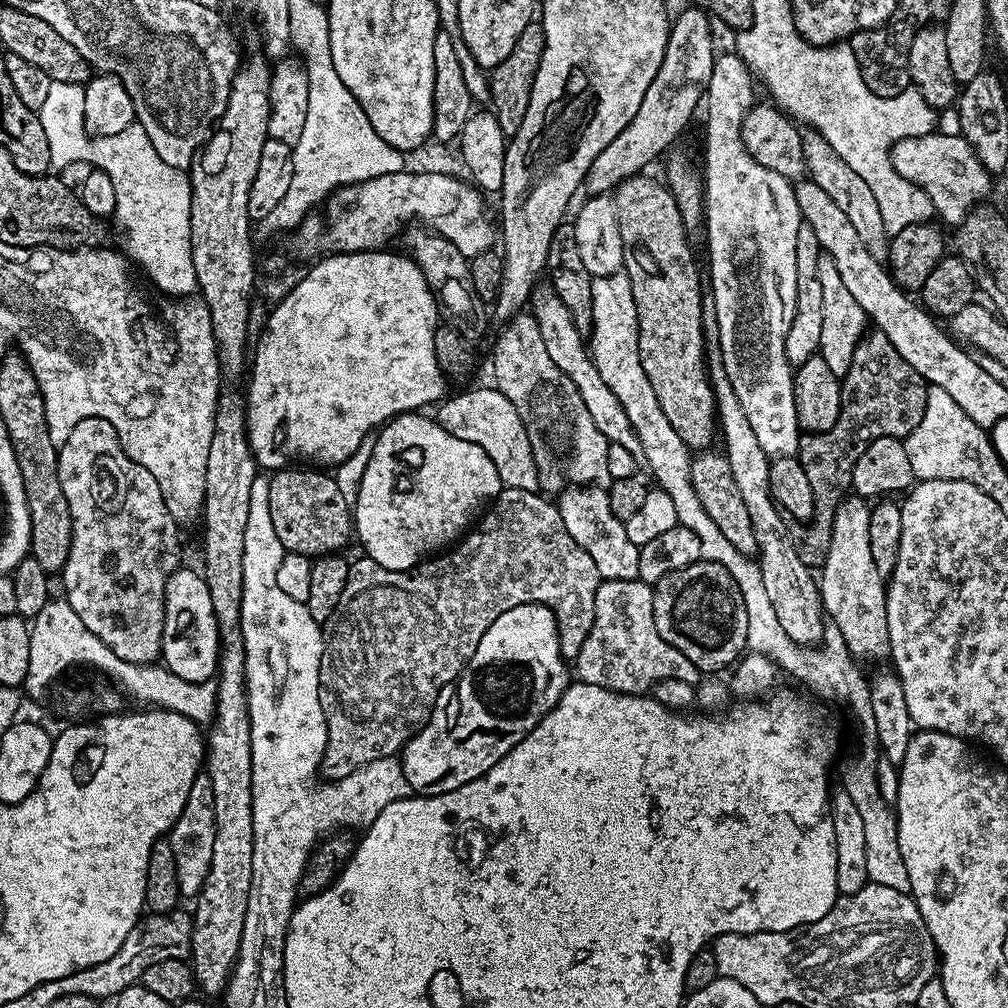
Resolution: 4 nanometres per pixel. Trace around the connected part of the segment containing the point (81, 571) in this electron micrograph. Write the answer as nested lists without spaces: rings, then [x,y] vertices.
[[[82,418],[74,430],[70,430],[70,438],[58,449],[58,482],[62,482],[62,494],[66,494],[66,502],[70,502],[70,518],[72,519],[72,541],[70,542],[70,558],[66,558],[66,566],[62,573],[64,579],[64,592],[75,614],[82,618],[87,630],[97,635],[113,651],[118,658],[131,664],[155,664],[161,659],[160,647],[164,637],[164,587],[169,576],[181,567],[180,560],[180,532],[176,520],[166,510],[166,502],[162,498],[162,490],[158,490],[158,482],[154,482],[154,474],[146,470],[134,458],[124,453],[120,445],[120,436],[116,428],[106,418]]]

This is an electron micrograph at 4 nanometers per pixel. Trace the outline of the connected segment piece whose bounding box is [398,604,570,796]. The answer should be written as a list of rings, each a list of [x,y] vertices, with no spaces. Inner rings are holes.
[[[523,604],[514,606],[514,610],[506,610],[506,614],[498,617],[494,626],[490,626],[490,630],[486,630],[486,634],[482,634],[467,666],[460,671],[459,676],[452,681],[451,685],[441,692],[440,697],[436,700],[436,709],[432,711],[428,723],[408,739],[408,743],[399,753],[400,765],[406,774],[406,782],[410,782],[413,793],[422,796],[446,794],[450,790],[458,790],[458,786],[466,786],[466,782],[474,782],[474,778],[478,778],[482,774],[486,774],[486,770],[490,770],[490,766],[494,766],[506,754],[510,754],[510,750],[514,750],[514,746],[518,746],[518,742],[522,742],[522,738],[526,738],[526,734],[530,734],[530,730],[534,730],[534,726],[538,726],[538,722],[542,722],[542,718],[546,718],[546,714],[550,714],[550,710],[554,710],[558,698],[569,686],[568,672],[570,676],[569,665],[560,652],[560,635],[556,625],[556,615],[552,613],[552,609],[547,608],[544,604]]]

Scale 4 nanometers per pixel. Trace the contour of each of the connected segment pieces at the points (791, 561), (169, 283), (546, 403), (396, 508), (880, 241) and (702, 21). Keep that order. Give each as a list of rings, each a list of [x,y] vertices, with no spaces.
[[[710,294],[701,295],[702,326],[704,327],[704,355],[706,371],[712,385],[718,415],[718,432],[724,436],[722,451],[730,462],[730,474],[734,474],[734,482],[742,493],[742,503],[750,514],[750,526],[754,526],[756,552],[762,574],[762,586],[766,586],[766,595],[774,606],[774,614],[778,614],[778,623],[792,641],[801,646],[816,646],[823,641],[826,627],[824,604],[820,600],[820,586],[813,569],[807,568],[798,558],[796,545],[784,531],[789,521],[772,499],[770,488],[770,457],[762,450],[754,430],[750,430],[750,422],[746,422],[738,398],[734,394],[734,386],[730,386],[730,378],[726,378],[726,366],[722,362],[722,350],[718,342],[718,314],[714,310],[714,298]]]
[[[52,81],[45,102],[38,110],[42,130],[46,130],[46,143],[50,146],[50,162],[52,168],[68,168],[77,160],[80,164],[88,164],[93,169],[108,175],[114,182],[114,198],[116,210],[114,220],[124,227],[124,244],[128,247],[126,256],[133,265],[141,264],[144,272],[171,298],[187,298],[197,291],[192,247],[190,246],[190,206],[192,205],[192,182],[187,171],[166,166],[162,158],[158,158],[158,150],[154,150],[154,142],[150,142],[150,134],[141,124],[132,123],[122,130],[118,142],[112,138],[93,138],[89,136],[84,125],[86,98],[83,84],[67,84]]]
[[[517,314],[503,325],[500,337],[492,348],[492,376],[494,387],[499,390],[518,410],[522,422],[528,431],[532,443],[532,453],[536,459],[536,469],[540,475],[540,488],[545,493],[559,494],[569,486],[604,486],[609,483],[606,454],[609,442],[594,426],[594,418],[590,418],[590,410],[586,410],[586,402],[582,402],[582,394],[554,366],[546,345],[542,343],[542,330],[538,330],[538,322],[530,314]]]
[[[415,411],[393,416],[379,429],[370,466],[362,474],[354,501],[354,536],[364,547],[363,555],[395,572],[413,571],[425,558],[455,545],[502,491],[498,470],[482,446],[462,442],[462,438],[454,438],[431,415],[420,415],[424,414]]]
[[[805,131],[800,141],[804,151],[804,167],[807,175],[818,186],[822,186],[822,190],[826,190],[830,198],[834,198],[834,203],[843,210],[847,220],[854,226],[858,238],[862,238],[862,246],[866,246],[866,250],[870,250],[870,254],[876,260],[887,261],[890,234],[884,229],[878,198],[874,198],[870,186],[866,186],[866,178],[862,178],[862,174],[854,174],[854,170],[846,166],[846,162],[830,146],[830,142],[826,142],[826,138],[820,136],[819,132]]]
[[[698,6],[682,11],[677,18],[675,15],[669,27],[662,64],[643,95],[637,113],[630,118],[630,126],[626,126],[626,130],[622,130],[622,134],[618,134],[618,138],[614,138],[590,166],[586,181],[589,193],[611,193],[624,180],[641,175],[666,148],[674,146],[674,140],[689,124],[699,102],[701,105],[713,76],[716,50],[710,22],[707,11]]]

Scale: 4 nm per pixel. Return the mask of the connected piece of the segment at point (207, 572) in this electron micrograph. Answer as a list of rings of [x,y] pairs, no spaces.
[[[221,391],[214,420],[214,438],[210,438],[210,459],[206,462],[204,487],[204,568],[202,575],[210,590],[216,625],[220,631],[216,685],[216,711],[211,717],[212,733],[206,736],[206,775],[214,786],[214,854],[210,857],[210,874],[202,890],[194,897],[196,912],[192,917],[192,951],[190,963],[196,975],[197,989],[205,997],[219,997],[227,989],[228,978],[238,958],[242,942],[242,928],[246,926],[246,906],[250,902],[250,886],[254,870],[254,806],[252,805],[252,747],[250,746],[250,718],[248,717],[248,683],[246,682],[246,650],[240,629],[242,610],[242,558],[246,550],[246,522],[250,519],[252,488],[258,483],[258,465],[248,441],[248,413],[246,400],[236,392]]]

